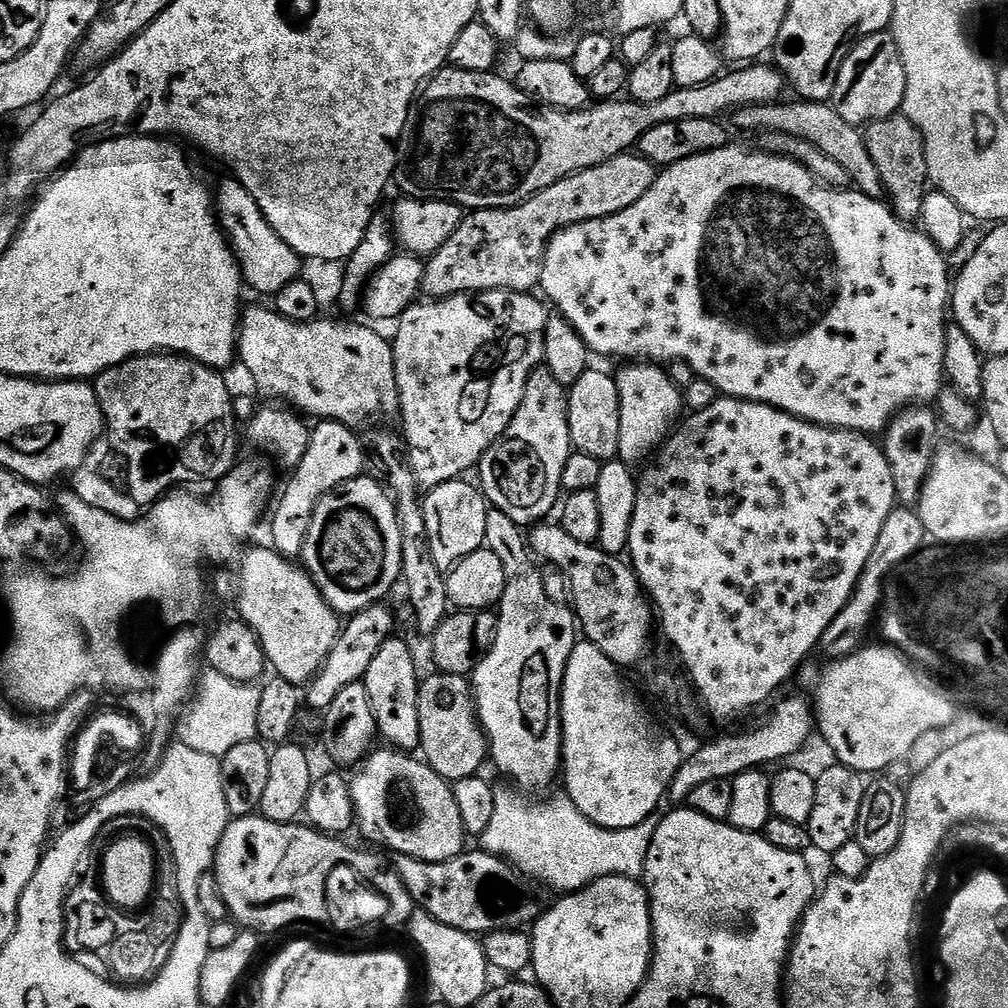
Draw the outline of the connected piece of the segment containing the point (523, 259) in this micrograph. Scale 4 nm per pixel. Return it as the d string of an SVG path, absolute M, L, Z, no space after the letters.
M621 154L562 178L554 182L554 186L546 186L513 208L469 211L458 230L450 234L450 242L427 257L423 295L432 300L445 300L447 296L477 292L531 293L540 283L540 265L554 233L571 224L601 220L634 206L634 202L654 186L657 175L657 165L643 156Z

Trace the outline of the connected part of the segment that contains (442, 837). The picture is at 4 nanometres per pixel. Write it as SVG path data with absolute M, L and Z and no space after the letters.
M380 746L369 752L353 772L356 773L350 776L350 787L352 808L356 812L355 827L358 832L360 828L366 839L385 844L389 853L426 862L442 862L465 851L466 833L462 826L462 814L458 814L458 806L454 803L451 783L443 780L423 759L391 746Z

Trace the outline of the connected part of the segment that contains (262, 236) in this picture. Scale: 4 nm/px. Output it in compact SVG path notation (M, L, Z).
M228 178L220 188L218 223L236 255L236 261L240 263L240 275L247 287L249 284L254 291L272 298L286 286L290 286L290 282L301 279L302 258L289 244L282 242L270 222L266 222L258 202L254 202L251 194L235 178Z

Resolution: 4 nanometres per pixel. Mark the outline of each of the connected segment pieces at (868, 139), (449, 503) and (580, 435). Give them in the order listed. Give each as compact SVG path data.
M897 114L874 121L863 129L863 133L866 150L870 152L870 159L882 178L884 195L892 213L905 222L919 221L922 202L930 191L924 140L920 137L920 131L908 116Z
M467 479L451 480L442 486L431 489L423 497L424 517L428 549L434 562L442 570L453 568L466 554L485 547L486 514L489 503L481 489L475 483L467 484Z
M589 366L582 378L578 378L578 382L567 389L567 393L568 425L573 449L601 462L617 459L620 455L620 399L615 375L607 376L606 373L599 372L596 366Z

